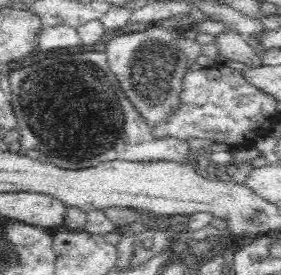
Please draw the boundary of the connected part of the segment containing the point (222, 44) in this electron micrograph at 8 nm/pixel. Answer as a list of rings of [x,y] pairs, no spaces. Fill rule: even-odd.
[[[227,30],[215,36],[218,54],[223,57],[243,62],[247,67],[261,66],[262,58],[256,54],[256,50],[247,44],[246,37],[239,32]]]

